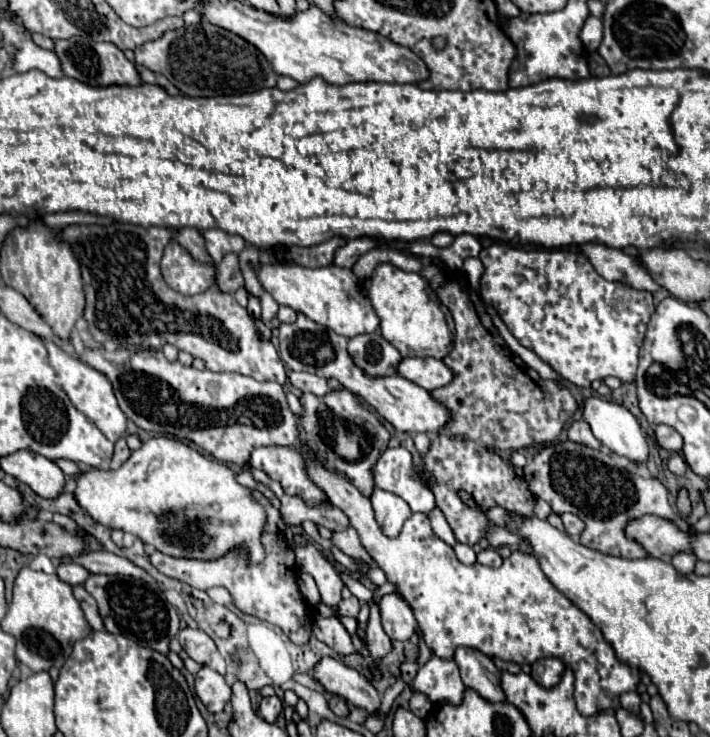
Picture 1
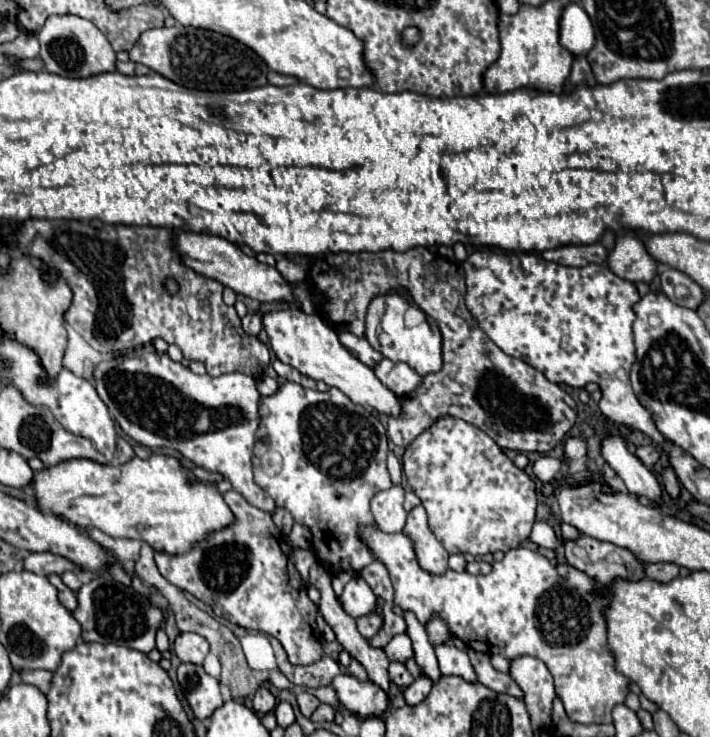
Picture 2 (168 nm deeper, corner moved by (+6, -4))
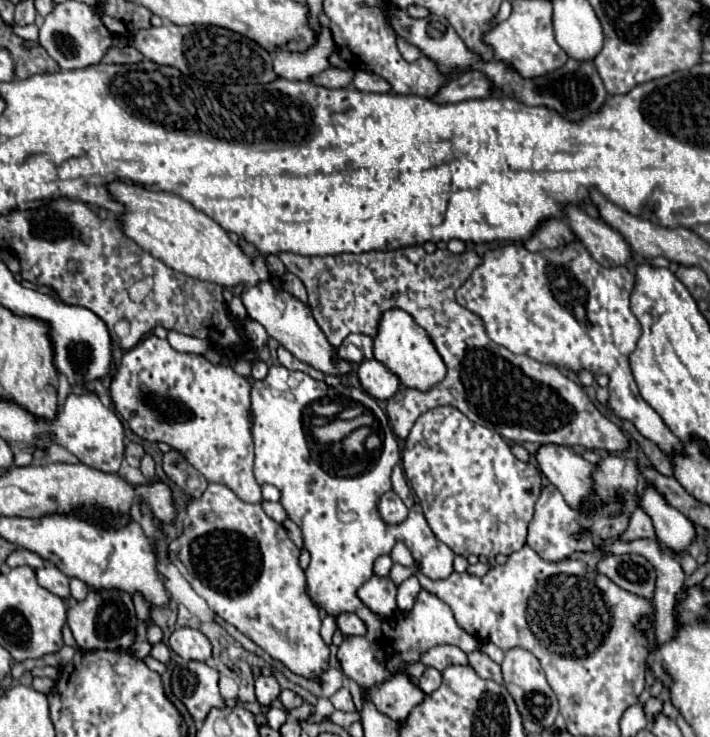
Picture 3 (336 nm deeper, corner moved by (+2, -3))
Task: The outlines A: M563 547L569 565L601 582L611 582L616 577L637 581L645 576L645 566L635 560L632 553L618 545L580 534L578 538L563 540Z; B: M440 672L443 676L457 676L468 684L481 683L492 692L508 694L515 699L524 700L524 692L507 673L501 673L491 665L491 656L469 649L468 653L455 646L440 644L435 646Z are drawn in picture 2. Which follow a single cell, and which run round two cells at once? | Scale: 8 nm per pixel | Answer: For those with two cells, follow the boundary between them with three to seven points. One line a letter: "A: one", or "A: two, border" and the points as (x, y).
A: one
B: two, border (467, 653), (476, 673), (477, 681)

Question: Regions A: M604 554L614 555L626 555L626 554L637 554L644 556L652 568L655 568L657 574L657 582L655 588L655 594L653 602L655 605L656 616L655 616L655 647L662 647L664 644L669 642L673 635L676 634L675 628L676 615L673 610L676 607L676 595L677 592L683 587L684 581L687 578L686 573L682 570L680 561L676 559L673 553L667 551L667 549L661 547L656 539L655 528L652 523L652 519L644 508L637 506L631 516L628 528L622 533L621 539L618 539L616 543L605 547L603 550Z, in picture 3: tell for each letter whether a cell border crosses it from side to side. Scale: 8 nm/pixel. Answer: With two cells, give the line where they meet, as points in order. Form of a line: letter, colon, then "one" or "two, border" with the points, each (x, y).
A: two, border (621, 539), (630, 540), (639, 537), (655, 539)

